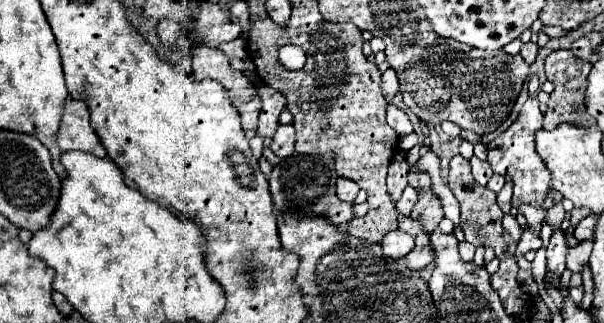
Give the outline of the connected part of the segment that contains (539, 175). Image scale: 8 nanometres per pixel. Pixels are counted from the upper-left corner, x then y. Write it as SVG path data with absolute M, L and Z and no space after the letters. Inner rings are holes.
M531 99L525 103L525 107L521 107L521 113L515 119L515 123L507 131L503 131L497 139L493 139L489 145L493 149L489 149L487 161L491 163L493 171L501 175L509 175L513 179L515 185L513 205L521 205L521 203L541 205L549 193L549 171L535 151L535 131L539 131L541 127L543 127L543 113L539 111L539 101Z

